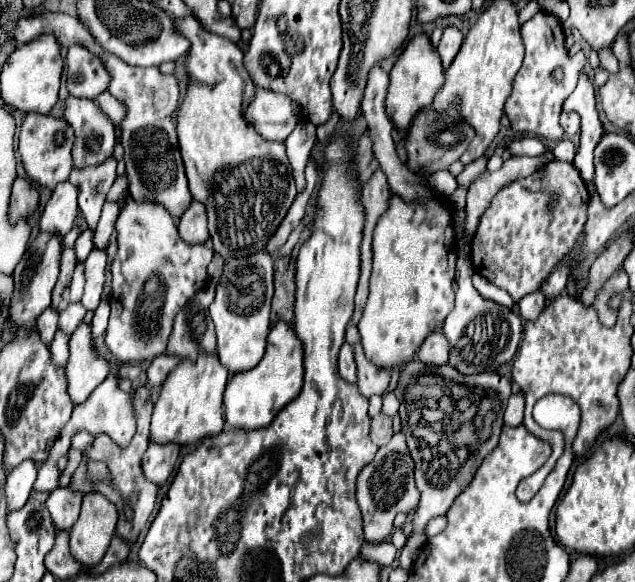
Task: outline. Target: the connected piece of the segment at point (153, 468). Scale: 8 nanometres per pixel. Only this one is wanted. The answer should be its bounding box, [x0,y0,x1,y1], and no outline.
[143,442,179,486]

